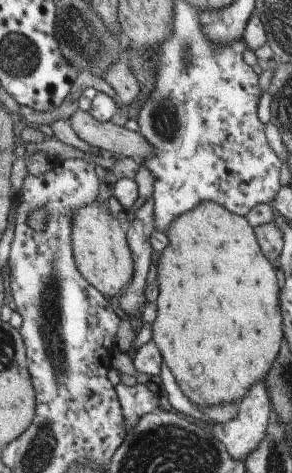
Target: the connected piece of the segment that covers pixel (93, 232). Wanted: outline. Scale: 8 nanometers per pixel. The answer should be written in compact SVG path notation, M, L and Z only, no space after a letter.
M102 204L83 206L73 218L73 249L80 272L110 299L116 300L135 277L135 259L120 222Z

